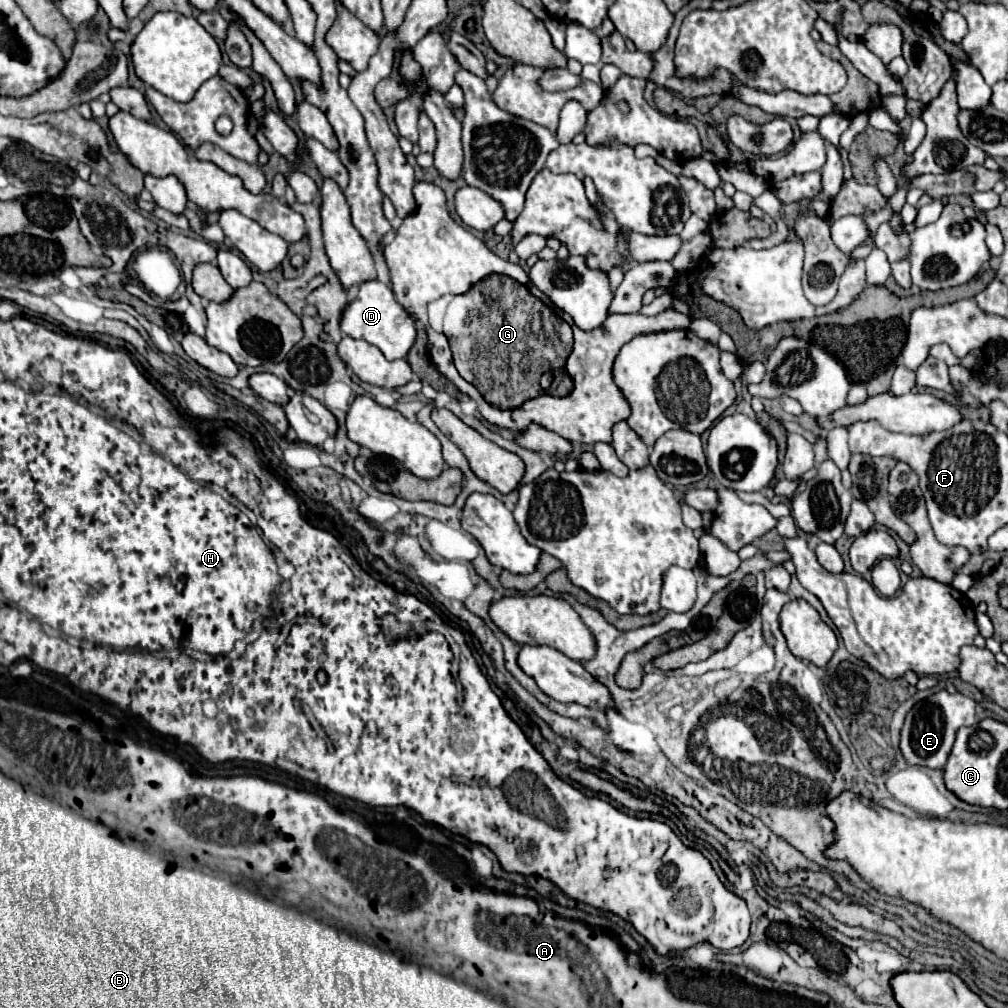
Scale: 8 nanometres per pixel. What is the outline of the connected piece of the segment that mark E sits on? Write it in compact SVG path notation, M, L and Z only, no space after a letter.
M939 690L939 692L931 694L929 698L917 702L909 710L903 730L901 730L901 754L907 760L907 764L943 768L947 764L957 730L961 726L977 724L975 708L977 708L977 702L973 698L967 698L961 692L949 694L947 690Z

